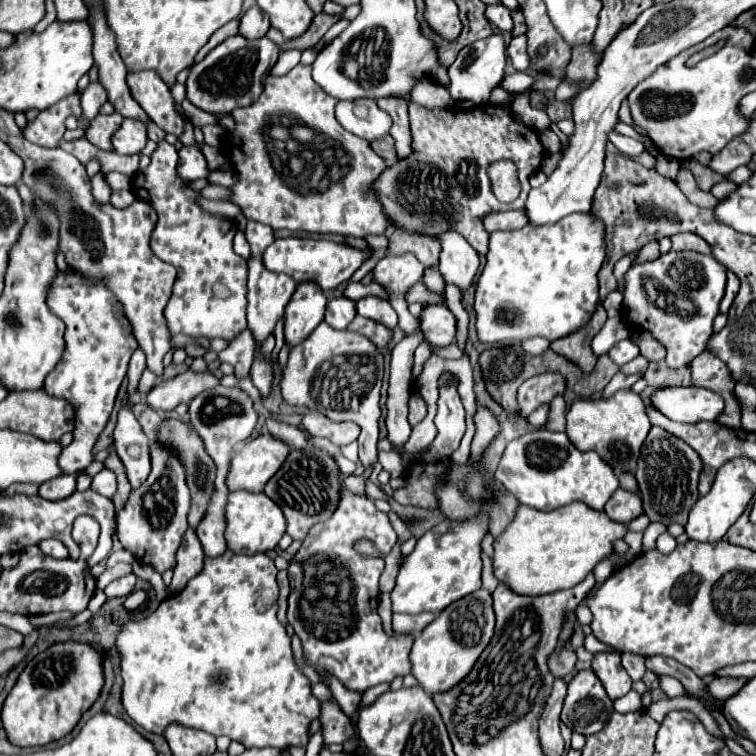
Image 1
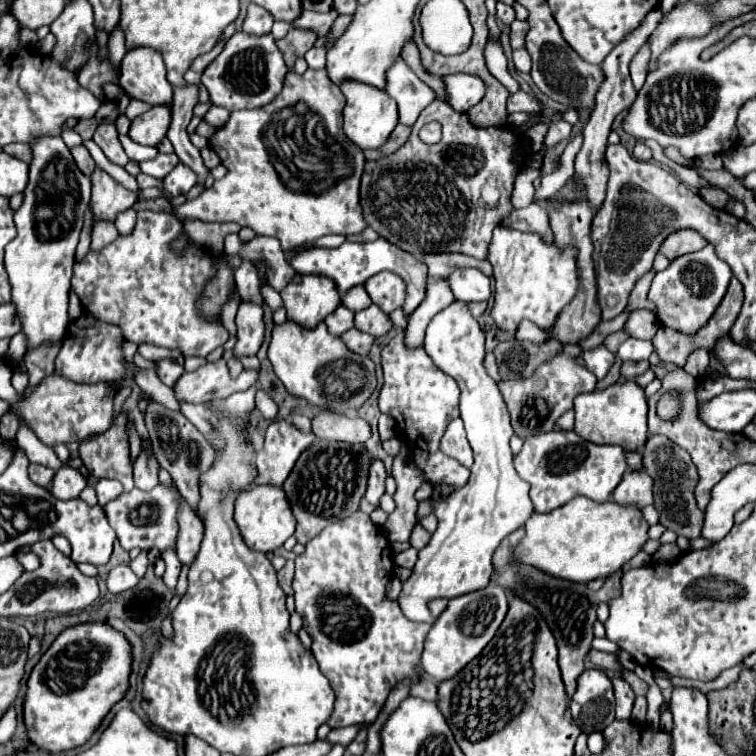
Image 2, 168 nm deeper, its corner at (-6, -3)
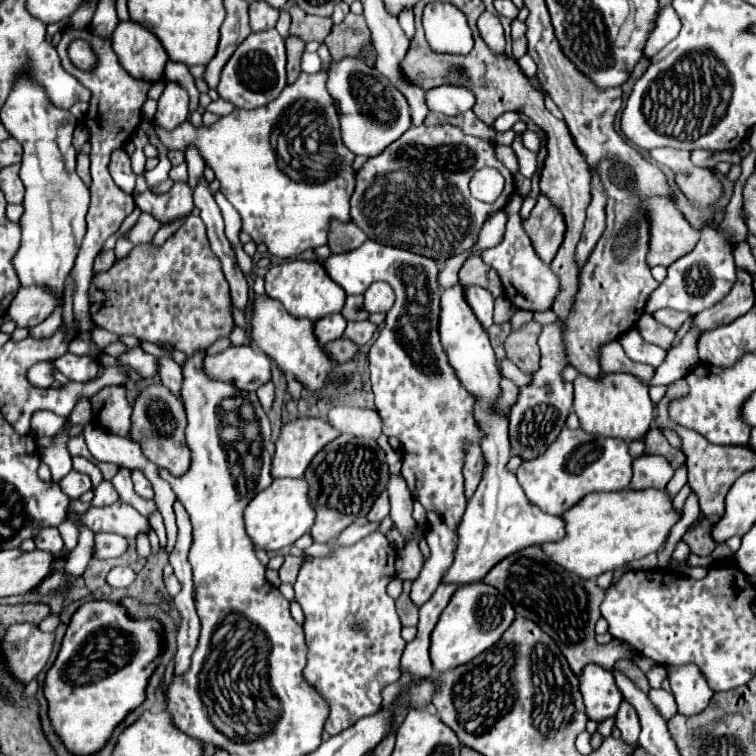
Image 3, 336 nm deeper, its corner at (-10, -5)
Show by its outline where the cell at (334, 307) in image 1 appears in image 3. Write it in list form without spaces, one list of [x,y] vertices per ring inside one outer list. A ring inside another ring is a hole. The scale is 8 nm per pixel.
[[[336,313],[336,315],[328,315],[328,317],[320,319],[320,321],[316,321],[314,325],[316,325],[314,329],[318,333],[318,341],[322,345],[326,345],[326,343],[330,343],[334,339],[340,339],[344,335],[344,329],[346,329],[348,321],[344,319],[344,315]]]

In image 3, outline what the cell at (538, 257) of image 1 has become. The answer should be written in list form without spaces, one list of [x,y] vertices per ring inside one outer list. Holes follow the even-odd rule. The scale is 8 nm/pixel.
[[[512,193],[510,203],[504,207],[510,213],[510,219],[506,223],[506,233],[496,247],[484,249],[480,253],[480,257],[486,265],[496,269],[496,273],[500,275],[504,295],[512,303],[512,307],[522,309],[522,311],[530,311],[530,313],[536,313],[536,311],[542,313],[542,311],[552,309],[554,299],[560,293],[560,281],[558,281],[558,275],[550,269],[550,265],[542,263],[542,259],[536,255],[530,237],[522,229],[522,221],[518,215],[520,207],[522,207],[522,197],[518,193]]]

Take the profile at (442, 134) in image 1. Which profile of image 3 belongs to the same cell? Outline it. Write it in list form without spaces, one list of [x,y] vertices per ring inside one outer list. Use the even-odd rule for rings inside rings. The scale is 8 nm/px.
[[[448,123],[432,125],[432,127],[420,125],[420,127],[410,127],[406,135],[398,139],[398,143],[386,147],[386,151],[382,151],[378,157],[372,157],[362,165],[362,169],[358,171],[356,189],[350,201],[352,205],[350,215],[352,215],[352,221],[372,241],[378,241],[382,245],[392,245],[398,249],[406,249],[406,251],[412,251],[412,253],[418,253],[418,255],[424,255],[436,261],[446,261],[450,259],[450,255],[454,257],[458,253],[470,251],[478,243],[482,225],[488,221],[488,217],[494,211],[502,209],[508,203],[510,193],[514,193],[514,177],[496,159],[492,141],[466,135],[460,127],[448,125]],[[482,167],[496,167],[506,179],[504,195],[500,195],[494,203],[482,203],[470,195],[468,183],[472,175]]]

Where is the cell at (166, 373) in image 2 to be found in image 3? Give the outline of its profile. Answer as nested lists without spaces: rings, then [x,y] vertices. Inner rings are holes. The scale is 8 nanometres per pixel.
[[[140,347],[130,349],[128,353],[124,353],[124,355],[118,357],[118,359],[120,359],[122,363],[134,367],[134,369],[136,369],[140,375],[144,375],[144,377],[156,377],[156,375],[158,375],[158,369],[160,369],[158,359],[156,359],[154,355],[150,355],[150,353],[146,353],[146,351],[142,351]]]

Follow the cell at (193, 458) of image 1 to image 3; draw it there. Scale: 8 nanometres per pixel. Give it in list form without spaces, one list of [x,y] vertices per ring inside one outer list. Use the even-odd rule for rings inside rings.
[[[156,383],[156,385],[146,387],[136,399],[132,439],[142,445],[144,455],[152,463],[166,467],[172,477],[182,477],[190,469],[190,463],[192,463],[192,451],[188,449],[186,437],[184,437],[186,423],[188,419],[186,419],[184,403],[176,395],[170,395],[170,391],[162,387],[162,383]]]

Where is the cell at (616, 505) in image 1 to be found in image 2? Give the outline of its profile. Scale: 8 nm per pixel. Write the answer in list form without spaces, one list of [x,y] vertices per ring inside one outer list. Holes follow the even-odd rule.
[[[638,469],[638,471],[628,471],[626,477],[622,477],[622,481],[618,483],[618,489],[614,489],[612,499],[618,503],[632,503],[638,507],[650,505],[652,503],[652,485],[654,481],[650,481],[650,475],[646,473],[646,469]]]

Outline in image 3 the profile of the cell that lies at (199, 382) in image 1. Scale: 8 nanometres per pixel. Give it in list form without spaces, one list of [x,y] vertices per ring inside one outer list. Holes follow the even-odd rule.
[[[242,345],[242,347],[230,347],[218,355],[208,355],[204,359],[204,373],[214,379],[214,381],[222,381],[222,383],[230,383],[242,391],[256,391],[260,385],[270,381],[270,357],[262,351],[252,349],[250,345]]]

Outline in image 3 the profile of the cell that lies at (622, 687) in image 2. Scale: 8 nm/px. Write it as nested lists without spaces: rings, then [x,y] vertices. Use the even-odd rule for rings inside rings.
[[[622,701],[618,713],[616,713],[616,727],[620,729],[620,737],[630,743],[638,745],[638,735],[640,735],[640,723],[638,723],[638,713],[634,707],[630,707],[628,701]]]

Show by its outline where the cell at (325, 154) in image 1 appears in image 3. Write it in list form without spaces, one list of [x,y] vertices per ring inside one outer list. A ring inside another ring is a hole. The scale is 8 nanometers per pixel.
[[[318,71],[314,75],[308,75],[308,73],[300,73],[300,77],[288,85],[282,95],[278,95],[278,99],[274,99],[274,103],[268,103],[266,107],[258,107],[254,111],[242,111],[242,109],[234,109],[230,115],[222,117],[220,121],[216,121],[212,127],[200,127],[200,129],[194,129],[190,121],[184,121],[180,127],[176,127],[174,131],[162,131],[158,127],[156,133],[160,137],[160,141],[168,147],[168,149],[186,149],[186,145],[196,145],[200,149],[200,155],[204,157],[206,165],[210,165],[216,173],[216,179],[220,181],[220,189],[224,193],[224,197],[232,203],[232,207],[240,213],[242,217],[242,231],[246,231],[254,243],[264,243],[268,247],[268,251],[276,257],[282,257],[282,259],[288,259],[288,257],[298,257],[300,253],[304,253],[306,249],[316,249],[320,245],[326,245],[328,243],[328,233],[330,233],[330,223],[334,219],[342,221],[342,223],[350,223],[350,197],[352,197],[352,191],[356,187],[356,171],[352,169],[352,163],[354,163],[354,153],[342,143],[342,135],[340,135],[340,115],[336,111],[336,105],[334,105],[334,99],[330,97],[328,89],[326,89],[326,81],[328,81],[328,73],[326,71]]]

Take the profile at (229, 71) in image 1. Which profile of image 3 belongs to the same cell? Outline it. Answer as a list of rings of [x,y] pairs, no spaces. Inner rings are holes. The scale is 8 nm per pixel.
[[[276,29],[250,33],[222,69],[218,95],[240,109],[256,109],[274,101],[286,87],[286,49]]]

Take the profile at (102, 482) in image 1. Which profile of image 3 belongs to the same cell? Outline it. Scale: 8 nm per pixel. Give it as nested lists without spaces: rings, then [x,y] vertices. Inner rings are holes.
[[[102,481],[96,489],[94,489],[94,499],[92,499],[92,505],[94,507],[104,507],[104,505],[112,505],[120,499],[118,491],[114,489],[112,483],[108,481]]]

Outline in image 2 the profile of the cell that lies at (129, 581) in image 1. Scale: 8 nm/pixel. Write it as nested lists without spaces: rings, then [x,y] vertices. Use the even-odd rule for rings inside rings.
[[[118,565],[112,567],[106,579],[106,587],[110,593],[122,593],[126,589],[132,589],[138,583],[138,577],[134,575],[134,571],[128,565]]]

